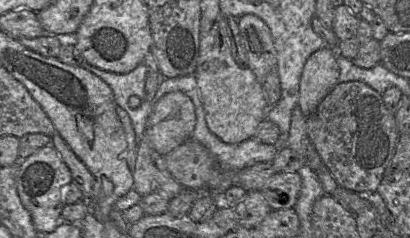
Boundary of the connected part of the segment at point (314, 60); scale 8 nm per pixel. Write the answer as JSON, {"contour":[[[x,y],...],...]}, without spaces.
{"contour":[[[325,47],[315,51],[307,59],[299,89],[299,107],[308,118],[324,97],[339,83],[340,68],[336,48]]]}

